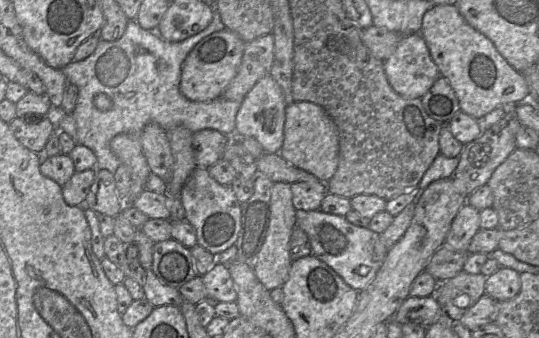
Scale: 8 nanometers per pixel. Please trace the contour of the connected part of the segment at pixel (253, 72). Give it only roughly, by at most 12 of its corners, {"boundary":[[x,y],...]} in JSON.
{"boundary":[[272,33],[247,42],[221,96],[242,102],[270,74]]}

